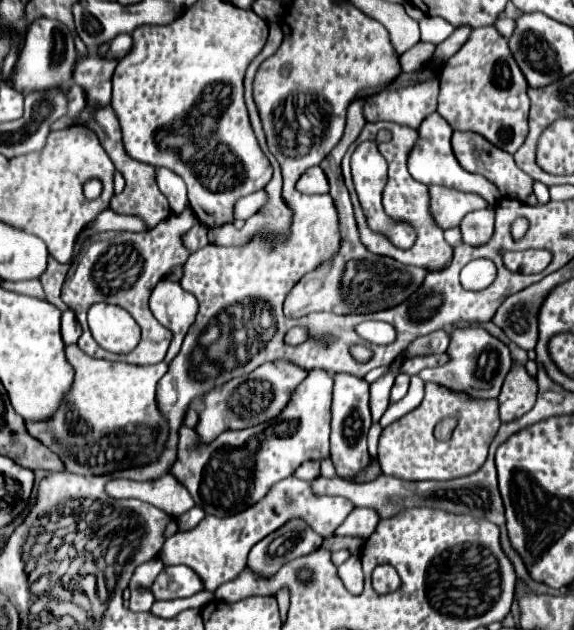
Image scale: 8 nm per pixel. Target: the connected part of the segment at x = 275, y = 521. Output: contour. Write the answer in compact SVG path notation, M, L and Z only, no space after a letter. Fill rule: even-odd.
M288 477L276 483L270 493L258 501L256 505L248 507L242 513L230 517L214 517L206 515L194 529L178 531L166 539L160 559L164 565L186 565L190 567L204 583L206 591L216 591L226 581L232 581L244 567L250 547L254 547L260 539L268 533L276 531L280 525L294 517L304 517L312 529L322 535L324 539L334 537L334 531L342 521L350 515L354 505L344 497L314 497L310 491L310 483L300 481L296 477Z

